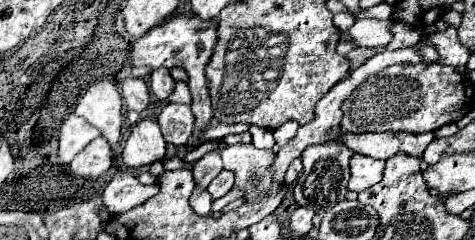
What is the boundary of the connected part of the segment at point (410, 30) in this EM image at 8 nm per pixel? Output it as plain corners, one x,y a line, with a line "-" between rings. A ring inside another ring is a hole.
396,23
391,28
393,39
385,47
386,50
397,50
416,45
421,38
421,27
411,27
403,23

